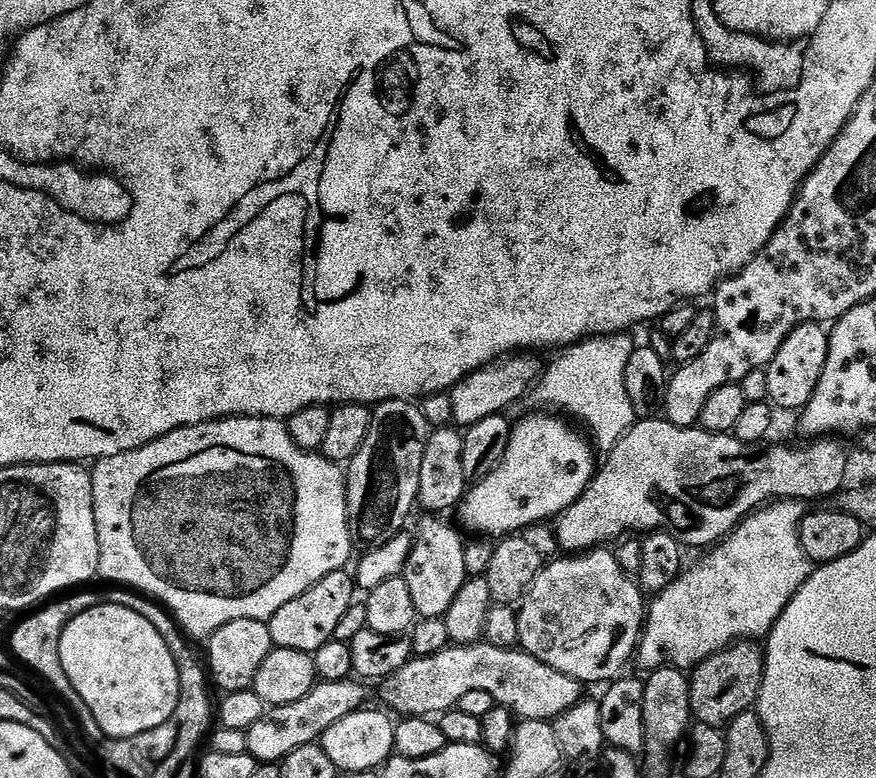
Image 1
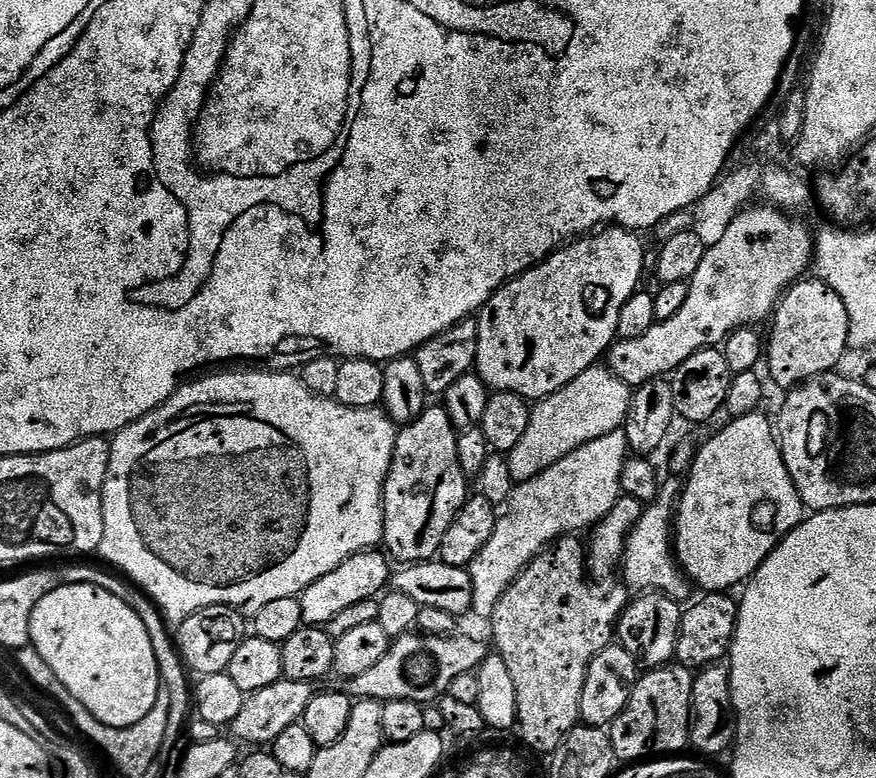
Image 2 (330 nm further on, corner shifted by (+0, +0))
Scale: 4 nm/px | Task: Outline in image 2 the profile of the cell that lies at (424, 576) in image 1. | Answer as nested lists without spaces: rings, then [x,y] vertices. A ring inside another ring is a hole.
[[[442,406],[425,407],[424,412],[416,420],[403,425],[396,433],[396,449],[384,483],[384,539],[382,544],[387,555],[393,561],[401,560],[399,562],[401,565],[435,561],[439,557],[442,538],[446,530],[450,528],[450,522],[468,501],[470,480],[465,476],[462,466],[459,465],[457,435],[458,429],[450,422],[448,412]]]

